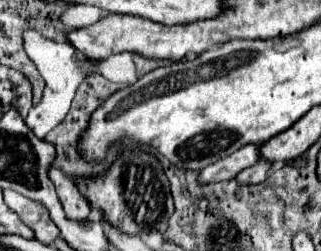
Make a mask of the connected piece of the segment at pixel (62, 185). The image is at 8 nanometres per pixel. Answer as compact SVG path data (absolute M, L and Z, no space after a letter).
M50 168L48 176L56 186L56 192L58 192L58 198L62 200L66 216L70 216L72 220L86 220L90 214L90 204L80 194L76 184L66 174L62 174L58 168Z

